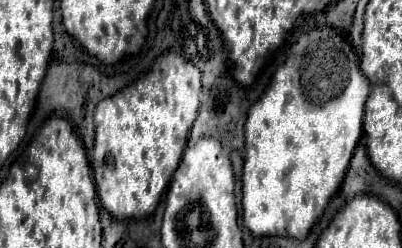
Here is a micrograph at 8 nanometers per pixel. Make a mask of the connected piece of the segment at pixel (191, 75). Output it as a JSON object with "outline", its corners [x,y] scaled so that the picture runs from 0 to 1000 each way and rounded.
{"outline":[[[415,206],[341,335],[331,335],[321,359],[301,359],[281,391],[256,399],[236,431],[236,593],[226,673],[251,835],[281,883],[356,883],[381,867],[450,649],[455,601],[470,560],[470,520],[490,472],[495,375],[500,286],[475,246],[460,246],[450,214]]]}

